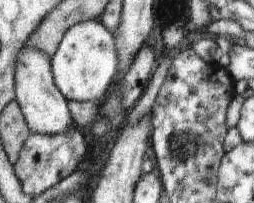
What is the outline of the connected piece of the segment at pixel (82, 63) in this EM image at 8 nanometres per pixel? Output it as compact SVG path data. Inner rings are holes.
M99 19L80 21L67 30L58 52L51 57L55 85L64 98L97 104L104 101L118 74L118 54L114 54L114 42L115 35Z

